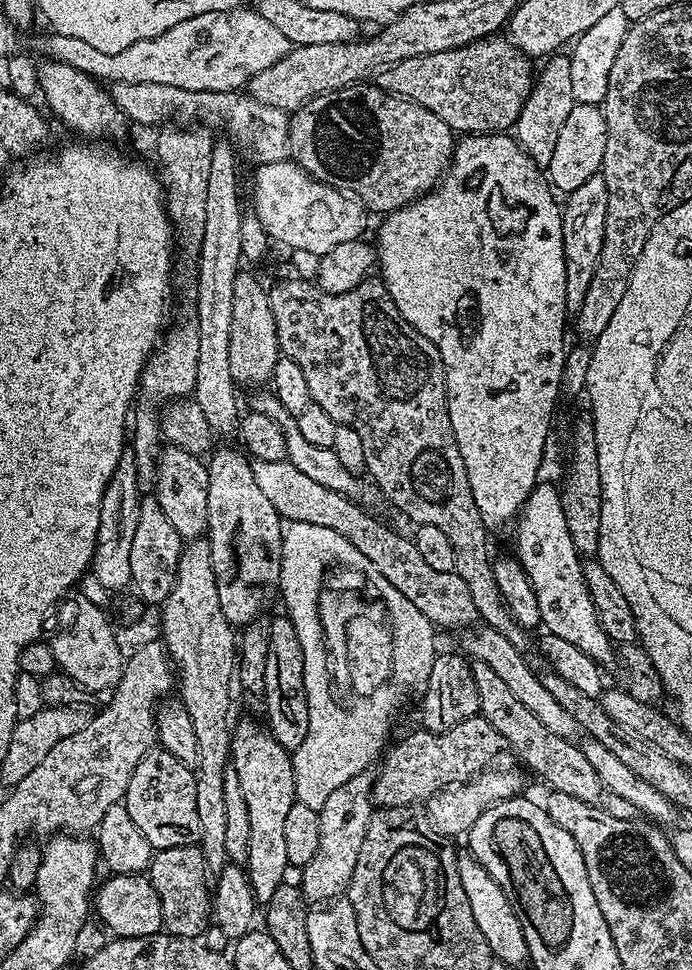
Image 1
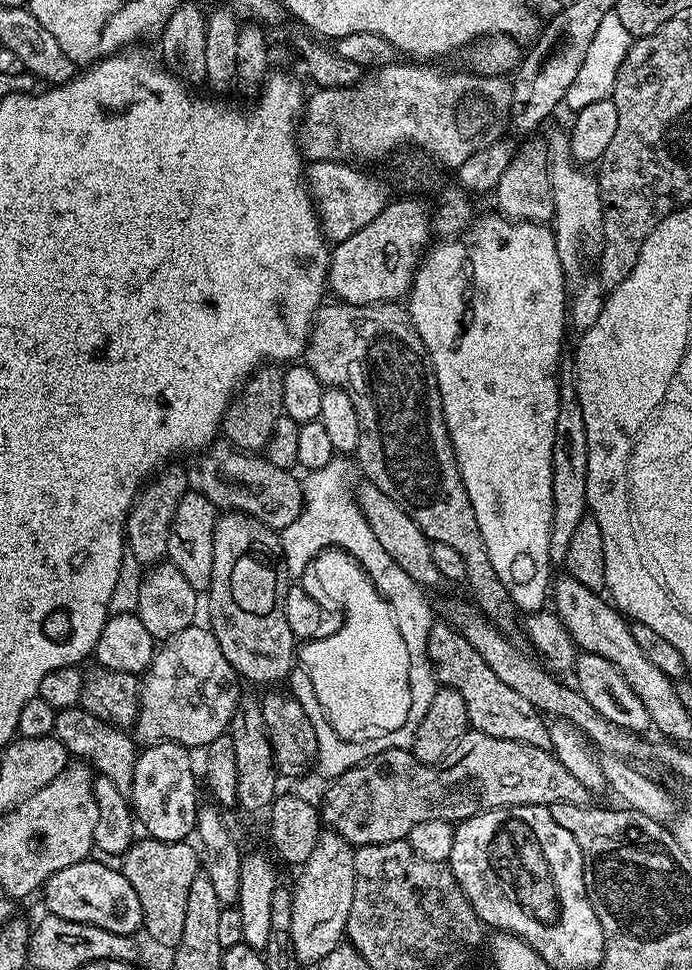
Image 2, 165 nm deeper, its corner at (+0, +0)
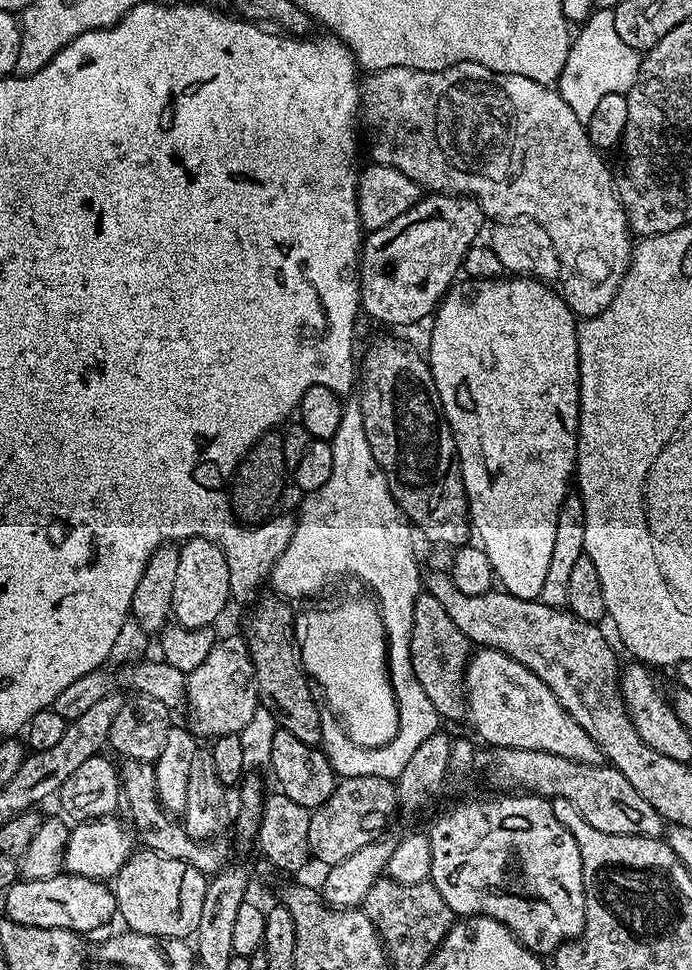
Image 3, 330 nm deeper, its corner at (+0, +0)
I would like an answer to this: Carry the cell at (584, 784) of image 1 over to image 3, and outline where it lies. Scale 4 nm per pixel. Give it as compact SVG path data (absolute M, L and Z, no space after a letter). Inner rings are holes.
M427 590L421 591L413 608L410 662L414 666L414 678L418 678L418 686L422 686L426 698L430 698L441 721L465 719L464 669L468 667L469 659L470 641L466 634L462 634L462 630L450 622L450 614L446 614L438 598L434 598Z

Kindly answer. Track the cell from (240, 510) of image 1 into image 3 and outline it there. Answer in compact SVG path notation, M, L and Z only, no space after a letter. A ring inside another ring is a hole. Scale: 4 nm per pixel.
M272 596L255 601L256 609L248 620L248 632L246 631L250 658L254 662L256 691L260 694L259 707L268 710L276 719L277 725L290 730L290 734L294 734L298 742L316 746L321 743L326 724L325 721L320 721L320 708L316 705L318 696L316 692L312 693L313 685L308 673L304 671L297 633L292 633L294 612L284 605L287 603L283 599Z

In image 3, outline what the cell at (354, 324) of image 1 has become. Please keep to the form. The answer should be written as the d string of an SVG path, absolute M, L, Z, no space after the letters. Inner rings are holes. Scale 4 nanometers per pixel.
M384 340L374 345L368 357L362 360L362 383L359 388L358 407L366 422L366 440L370 442L370 450L378 466L382 466L382 474L386 474L394 502L398 502L408 517L408 523L419 535L421 532L436 544L463 546L469 543L473 530L468 519L468 495L462 482L460 461L456 458L456 443L444 417L444 407L440 404L427 359L400 340Z

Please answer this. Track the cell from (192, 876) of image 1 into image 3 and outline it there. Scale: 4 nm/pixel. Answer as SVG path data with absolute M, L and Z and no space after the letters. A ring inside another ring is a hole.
M147 850L133 851L114 878L116 910L119 919L124 919L123 927L130 932L179 940L191 937L202 918L202 901L206 899L208 881L209 877L194 866L190 866L190 862L178 862L178 858L166 858L162 854Z

